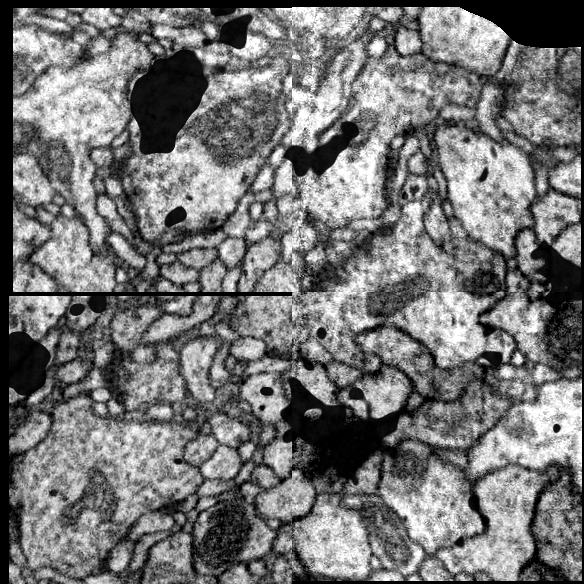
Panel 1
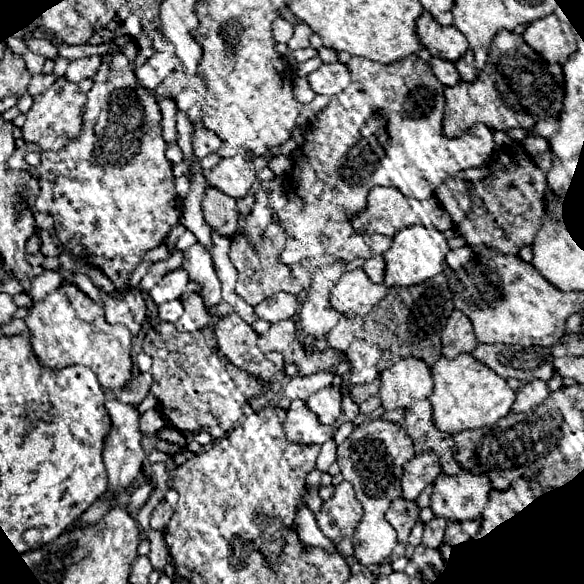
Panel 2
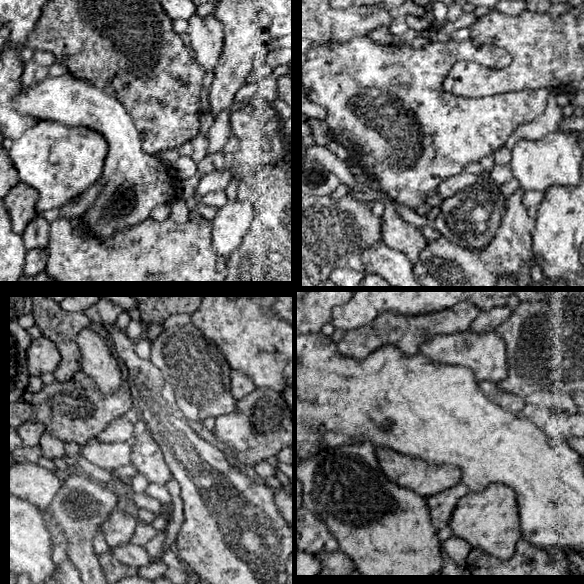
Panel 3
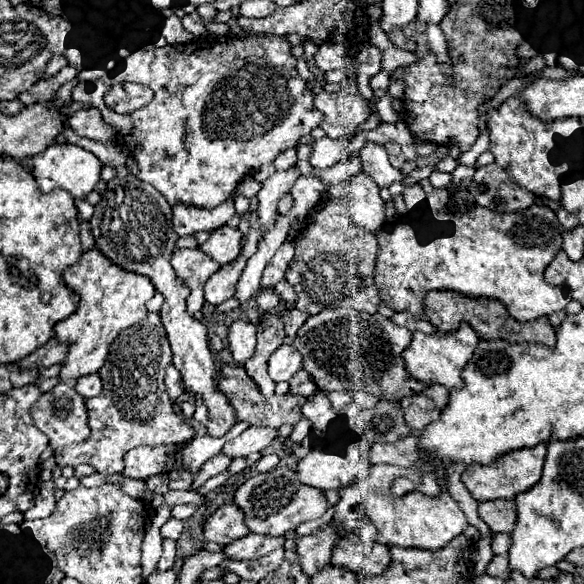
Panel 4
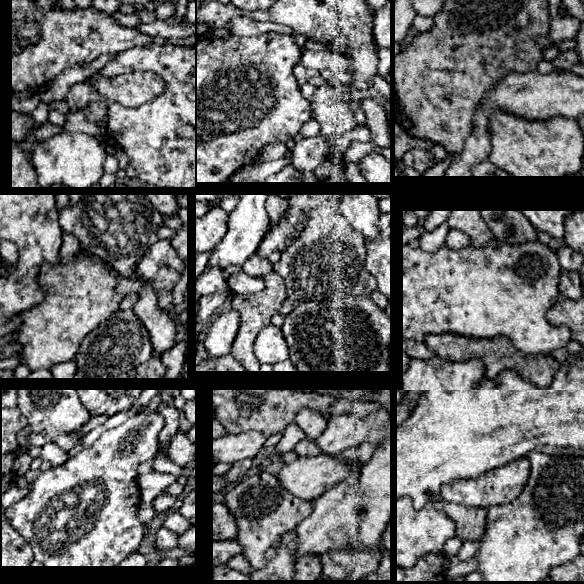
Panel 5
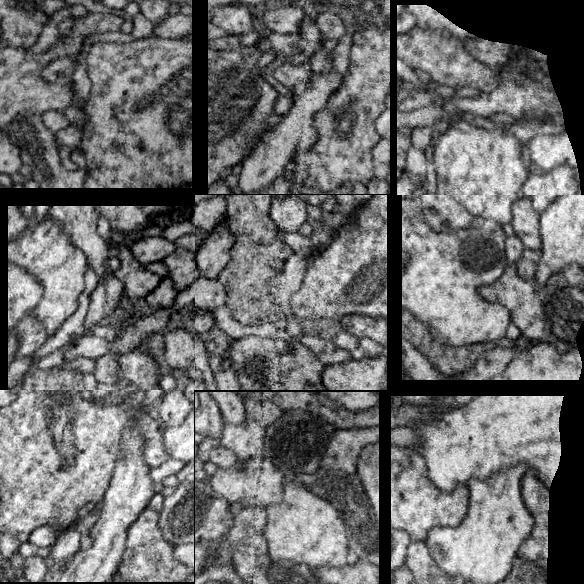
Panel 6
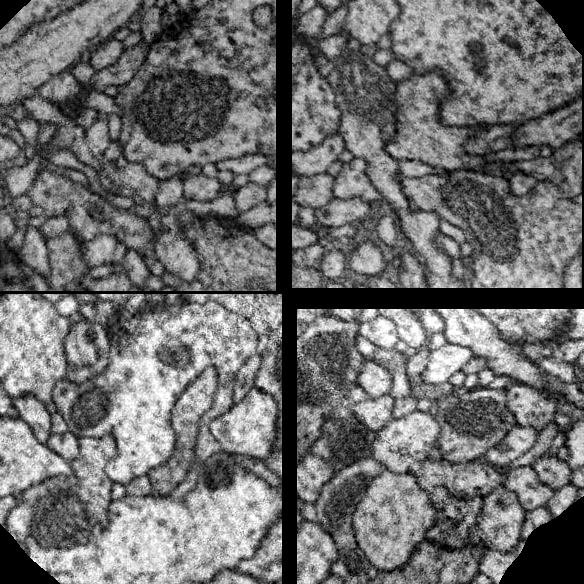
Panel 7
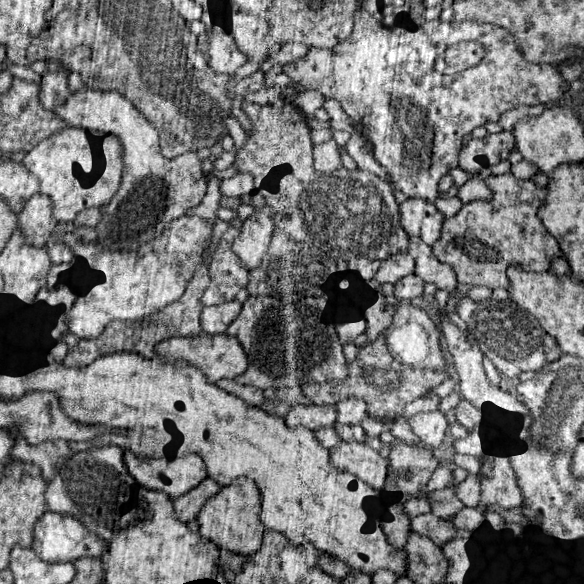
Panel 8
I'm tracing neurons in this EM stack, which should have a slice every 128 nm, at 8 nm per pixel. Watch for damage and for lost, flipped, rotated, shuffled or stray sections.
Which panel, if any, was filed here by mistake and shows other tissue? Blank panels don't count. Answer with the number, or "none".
none

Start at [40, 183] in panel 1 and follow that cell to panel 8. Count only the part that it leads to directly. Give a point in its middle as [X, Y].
[557, 136]

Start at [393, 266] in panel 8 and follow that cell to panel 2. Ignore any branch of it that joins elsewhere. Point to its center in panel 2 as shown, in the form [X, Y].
[278, 307]

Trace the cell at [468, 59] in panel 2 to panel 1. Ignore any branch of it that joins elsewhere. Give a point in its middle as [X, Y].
[536, 291]

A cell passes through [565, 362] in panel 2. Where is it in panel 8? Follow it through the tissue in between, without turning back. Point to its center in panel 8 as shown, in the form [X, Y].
[185, 507]

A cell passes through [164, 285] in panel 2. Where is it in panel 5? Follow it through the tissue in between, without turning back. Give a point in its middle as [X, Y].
[165, 203]

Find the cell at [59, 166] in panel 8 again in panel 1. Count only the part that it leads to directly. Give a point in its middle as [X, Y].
[491, 184]

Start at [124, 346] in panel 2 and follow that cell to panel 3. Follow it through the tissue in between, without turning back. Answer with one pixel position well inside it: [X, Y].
[270, 351]

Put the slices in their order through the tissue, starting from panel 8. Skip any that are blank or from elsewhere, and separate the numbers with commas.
8, 3, 5, 4, 7, 6, 1, 2

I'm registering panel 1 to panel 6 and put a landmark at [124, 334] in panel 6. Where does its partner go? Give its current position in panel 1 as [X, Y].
[145, 347]

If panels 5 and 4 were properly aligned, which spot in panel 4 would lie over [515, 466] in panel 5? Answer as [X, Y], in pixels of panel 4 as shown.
[529, 455]

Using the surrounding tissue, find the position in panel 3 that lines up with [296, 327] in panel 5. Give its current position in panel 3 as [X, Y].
[20, 345]

